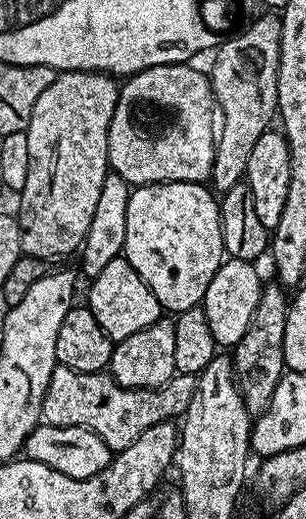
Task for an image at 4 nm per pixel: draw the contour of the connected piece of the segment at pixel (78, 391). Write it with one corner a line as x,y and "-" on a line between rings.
57,366
49,378
49,390
45,390
45,402
43,403
42,423
53,426
77,426
88,428
89,431
97,433
109,446
112,453
125,450
125,446
133,446
149,426
157,426
166,420
174,421
182,417
186,412
189,402
195,397
194,376
174,375
171,380
165,382
159,388
126,388
121,386
106,371
101,372
78,372
68,368

